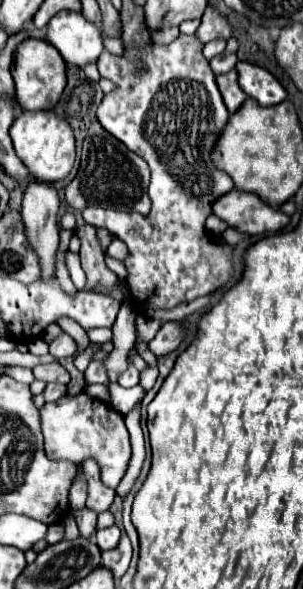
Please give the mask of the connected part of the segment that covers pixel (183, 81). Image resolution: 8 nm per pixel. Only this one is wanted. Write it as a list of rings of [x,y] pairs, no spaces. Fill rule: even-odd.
[[[180,34],[180,36],[178,36],[172,44],[168,44],[168,46],[156,46],[156,44],[152,44],[152,46],[150,46],[148,50],[144,50],[144,52],[140,52],[140,50],[126,50],[126,52],[124,52],[124,58],[116,58],[116,56],[110,54],[110,52],[102,52],[100,58],[98,58],[98,70],[100,70],[100,76],[102,76],[102,78],[112,80],[112,82],[116,82],[116,86],[118,86],[114,92],[106,94],[104,100],[102,100],[102,104],[98,106],[98,122],[100,122],[114,138],[118,138],[120,142],[124,142],[128,150],[132,150],[134,154],[138,154],[140,158],[144,158],[144,160],[148,162],[148,166],[150,166],[150,170],[152,170],[152,180],[150,180],[150,190],[148,190],[148,196],[150,196],[150,200],[152,200],[152,208],[150,208],[150,214],[148,214],[148,216],[142,216],[142,214],[138,214],[138,212],[90,204],[90,206],[82,212],[84,220],[86,220],[88,224],[98,226],[98,228],[110,230],[112,234],[116,234],[116,236],[128,246],[128,256],[126,256],[122,262],[124,262],[126,272],[128,272],[128,276],[126,276],[126,286],[128,286],[128,290],[130,290],[130,302],[132,302],[134,310],[140,310],[140,312],[144,312],[144,310],[170,310],[170,308],[176,308],[178,304],[192,302],[192,300],[198,298],[198,296],[212,294],[214,290],[218,290],[220,286],[224,286],[224,284],[232,278],[232,272],[234,272],[234,264],[232,264],[234,248],[232,248],[232,246],[214,244],[214,242],[210,240],[208,230],[206,230],[206,218],[212,216],[212,206],[214,206],[214,202],[216,202],[220,196],[224,196],[224,194],[228,194],[228,192],[232,190],[232,180],[230,180],[230,176],[228,176],[226,172],[218,170],[218,168],[214,166],[214,162],[212,162],[212,150],[214,150],[214,146],[216,146],[216,142],[218,142],[218,138],[220,138],[220,134],[222,134],[222,130],[224,130],[224,126],[226,126],[230,114],[228,114],[228,110],[226,110],[226,106],[224,106],[224,102],[222,102],[222,96],[220,96],[220,92],[218,92],[218,86],[216,86],[216,78],[214,78],[214,74],[212,74],[212,70],[210,70],[210,66],[208,66],[208,60],[202,56],[202,46],[198,46],[198,40],[196,40],[194,36],[184,36],[184,34]]]

